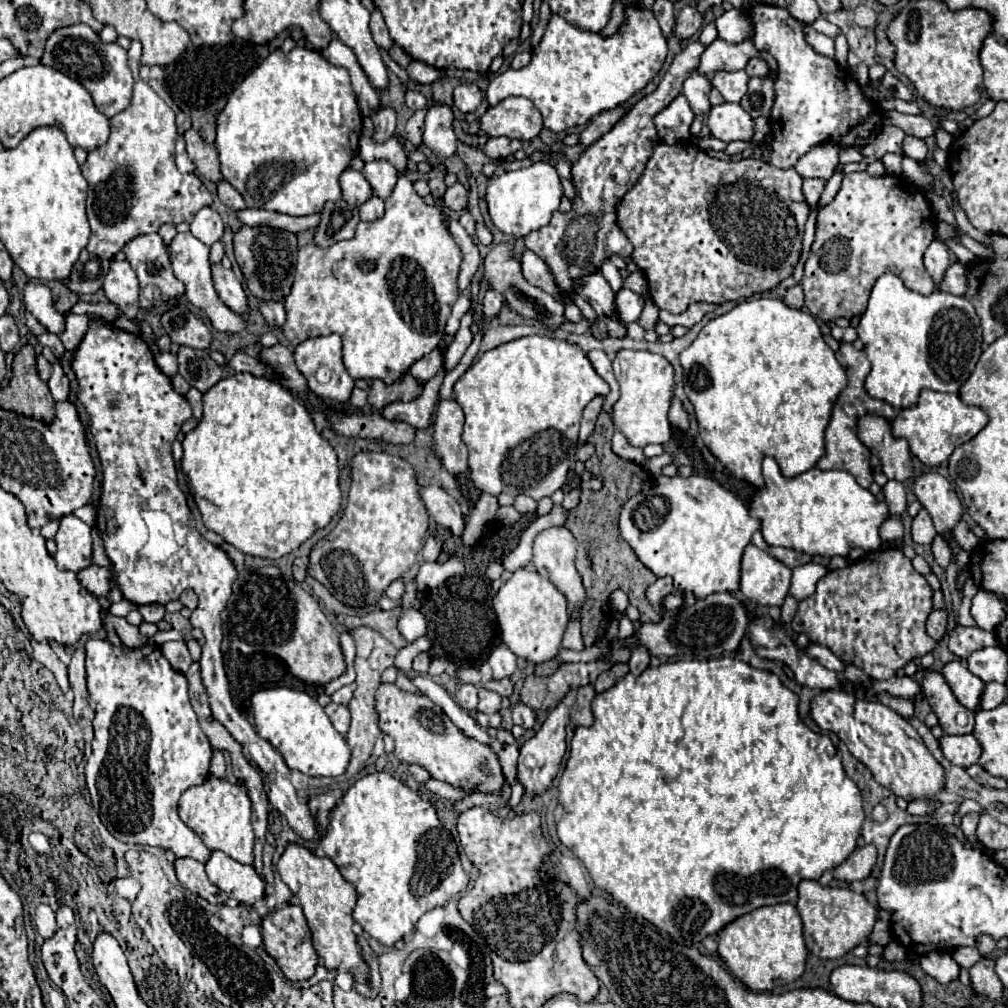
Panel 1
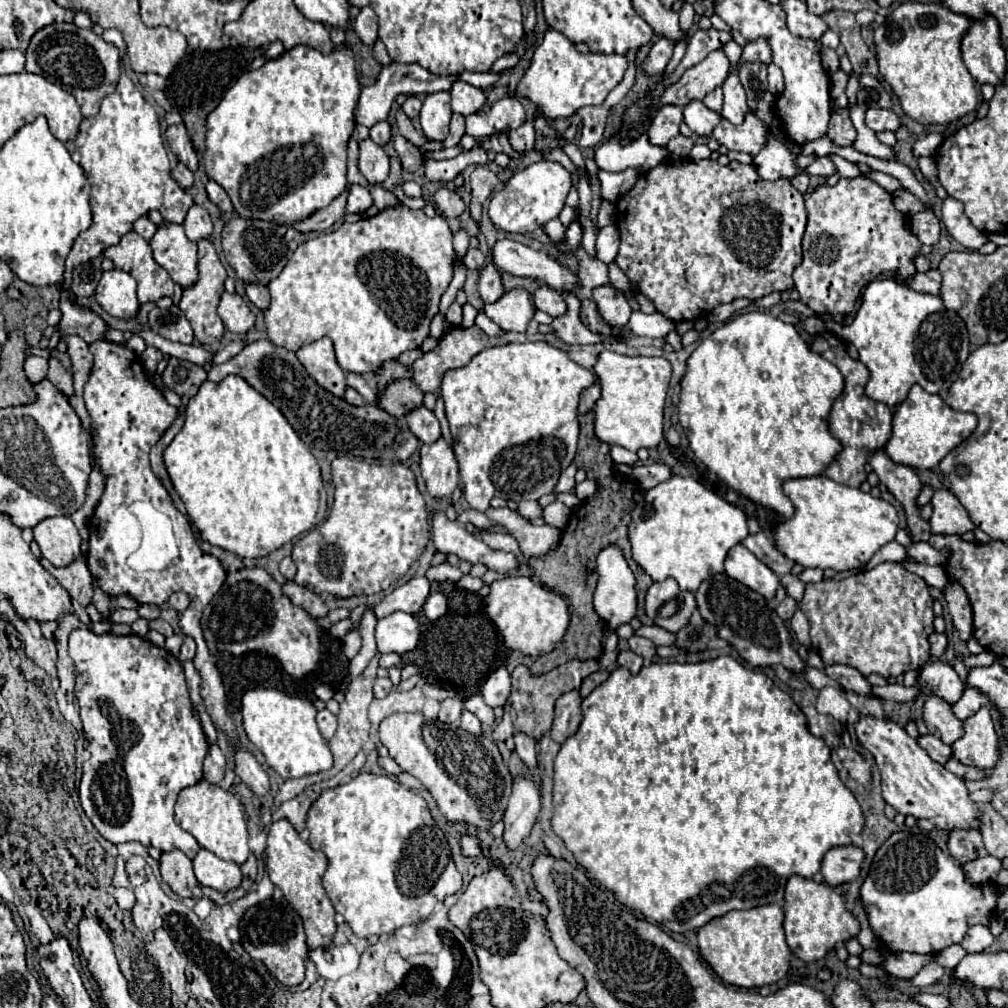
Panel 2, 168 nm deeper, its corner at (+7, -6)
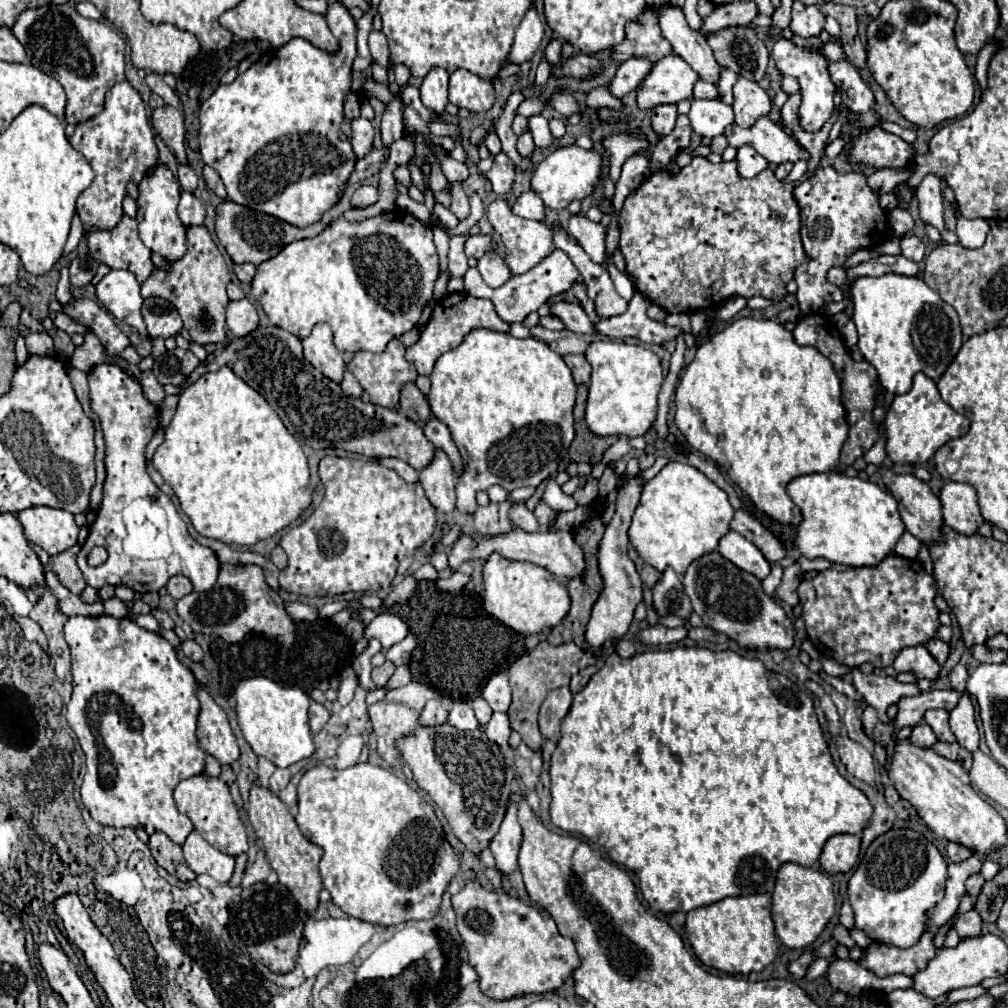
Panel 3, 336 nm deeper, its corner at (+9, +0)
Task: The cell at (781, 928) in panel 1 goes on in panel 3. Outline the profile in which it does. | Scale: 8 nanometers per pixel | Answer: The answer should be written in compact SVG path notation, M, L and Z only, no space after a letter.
M771 894L725 898L687 914L687 940L695 956L711 968L727 974L751 974L767 968L777 956L775 922L771 918Z

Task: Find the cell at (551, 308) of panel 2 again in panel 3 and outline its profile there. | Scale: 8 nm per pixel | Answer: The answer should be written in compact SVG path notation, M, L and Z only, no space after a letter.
M565 300L555 302L551 304L551 314L557 316L567 326L567 330L573 330L579 334L593 334L593 324L577 302L565 302Z

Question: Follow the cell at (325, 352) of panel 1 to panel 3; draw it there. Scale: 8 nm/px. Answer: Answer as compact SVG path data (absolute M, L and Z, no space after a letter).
M317 324L309 338L303 340L305 358L329 380L341 382L345 372L345 362L341 352L333 344L333 334L329 324Z

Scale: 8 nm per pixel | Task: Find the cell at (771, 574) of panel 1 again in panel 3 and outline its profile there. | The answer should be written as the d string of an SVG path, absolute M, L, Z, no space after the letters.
M727 532L719 546L717 546L717 552L727 558L729 562L733 562L737 568L757 576L759 580L765 580L771 572L771 564L767 562L767 558L761 554L761 550L751 544L747 538L743 538L741 534L737 532Z

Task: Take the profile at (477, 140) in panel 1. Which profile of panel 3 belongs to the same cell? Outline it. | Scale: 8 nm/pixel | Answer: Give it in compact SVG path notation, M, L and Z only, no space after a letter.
M525 132L518 138L517 150L521 156L529 156L535 149L531 132Z

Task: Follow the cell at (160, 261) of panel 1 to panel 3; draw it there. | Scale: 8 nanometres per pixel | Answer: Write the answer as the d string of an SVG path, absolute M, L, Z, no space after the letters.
M123 216L113 232L91 232L87 244L97 262L107 264L111 270L125 268L133 272L139 284L143 284L155 270L151 250L141 242L137 222L129 216Z

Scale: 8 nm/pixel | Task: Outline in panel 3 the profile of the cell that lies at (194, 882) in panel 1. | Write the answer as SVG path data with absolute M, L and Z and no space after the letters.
M155 832L149 838L149 850L155 858L155 862L165 868L171 876L175 876L181 882L189 882L195 878L195 874L187 868L185 860L183 860L183 850L179 844L175 844L173 840L169 840L163 832Z

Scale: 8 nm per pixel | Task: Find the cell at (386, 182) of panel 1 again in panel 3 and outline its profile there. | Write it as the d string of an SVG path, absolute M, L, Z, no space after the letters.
M357 118L351 122L351 128L353 128L353 138L351 138L353 152L357 154L357 158L363 158L373 148L373 126L365 118Z

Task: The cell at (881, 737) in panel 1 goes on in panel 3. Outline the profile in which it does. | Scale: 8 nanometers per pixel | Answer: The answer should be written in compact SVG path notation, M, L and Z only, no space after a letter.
M897 738L889 762L889 780L899 796L917 810L939 838L959 842L975 852L989 852L1007 842L1007 826L1003 818L971 788L969 774L959 762L947 760L931 748L917 748L907 738Z

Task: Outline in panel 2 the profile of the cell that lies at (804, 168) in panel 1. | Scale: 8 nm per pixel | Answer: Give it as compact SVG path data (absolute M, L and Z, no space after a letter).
M769 134L765 148L757 156L753 156L751 164L763 180L791 178L801 172L795 168L795 154L791 154L773 134Z

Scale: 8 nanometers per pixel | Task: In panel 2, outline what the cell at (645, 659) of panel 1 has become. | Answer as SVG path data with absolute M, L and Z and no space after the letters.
M621 650L617 656L617 662L619 662L619 666L625 666L631 674L637 674L643 666L643 658L631 650Z

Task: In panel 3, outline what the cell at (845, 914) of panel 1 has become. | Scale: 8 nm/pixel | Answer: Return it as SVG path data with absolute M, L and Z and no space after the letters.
M783 864L777 872L777 882L773 890L773 922L777 938L793 950L811 946L819 934L825 930L829 920L835 916L835 892L833 882L817 870L799 866L799 864Z

